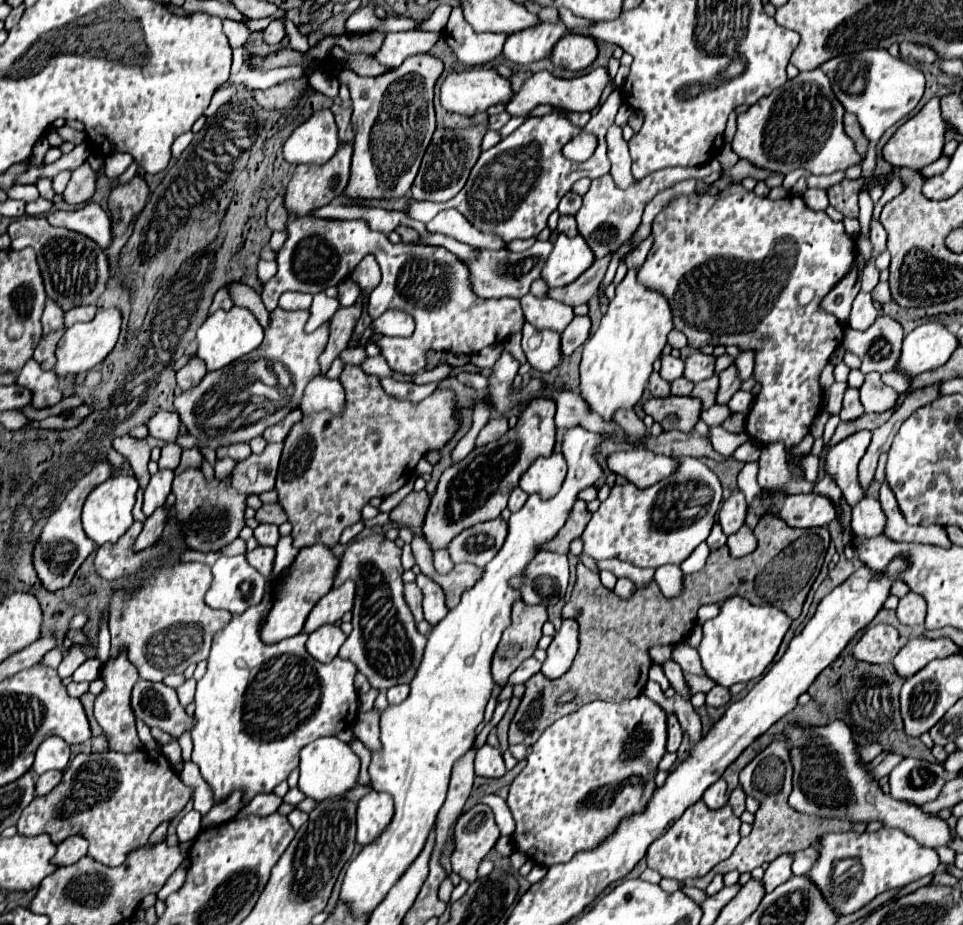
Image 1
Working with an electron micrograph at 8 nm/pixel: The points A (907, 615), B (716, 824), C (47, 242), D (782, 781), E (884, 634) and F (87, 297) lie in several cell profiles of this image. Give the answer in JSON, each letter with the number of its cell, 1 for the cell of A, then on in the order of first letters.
{"A":1,"B":2,"C":3,"D":4,"E":5,"F":3}

